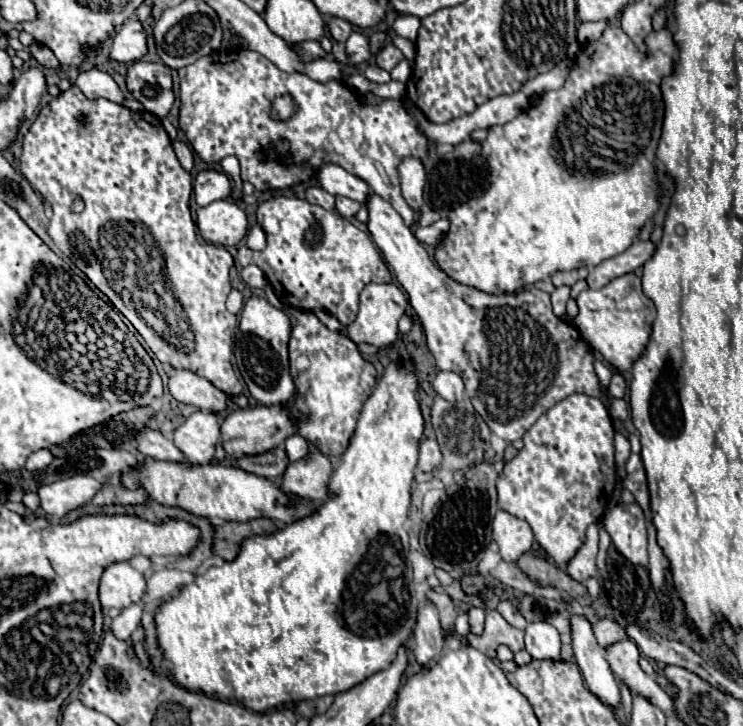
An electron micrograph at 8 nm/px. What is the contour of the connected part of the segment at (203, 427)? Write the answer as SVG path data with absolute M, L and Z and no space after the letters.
M195 411L175 429L175 445L193 465L209 465L219 441L219 417L207 411Z

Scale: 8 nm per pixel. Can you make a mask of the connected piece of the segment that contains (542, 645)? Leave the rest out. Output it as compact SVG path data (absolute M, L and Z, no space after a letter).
M541 621L541 623L531 623L525 629L525 651L533 659L559 659L559 649L561 649L561 639L559 631Z

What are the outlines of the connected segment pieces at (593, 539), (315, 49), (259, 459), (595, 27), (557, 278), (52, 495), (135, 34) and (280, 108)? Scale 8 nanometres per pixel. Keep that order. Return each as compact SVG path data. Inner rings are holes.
M591 525L587 529L587 541L567 565L567 575L571 575L579 583L585 583L587 579L595 577L597 575L597 565L595 565L597 545L599 545L599 527Z
M305 41L303 45L295 45L299 55L305 59L305 61L311 61L311 59L317 59L317 57L325 57L327 53L323 51L323 47L319 45L319 41Z
M271 449L263 455L251 455L251 457L241 457L237 461L233 461L233 465L255 473L259 477L267 477L267 479L281 479L285 467L287 467L289 459L285 449Z
M595 21L595 23L581 23L577 29L579 41L595 41L601 37L603 29L607 27L605 21Z
M575 269L573 271L559 271L559 273L553 275L553 285L555 287L561 287L561 285L569 285L571 287L577 279L579 279L579 275L577 275Z
M87 475L59 479L39 489L41 507L53 517L65 517L69 511L91 503L93 495L103 487L101 481Z
M129 19L117 29L117 35L111 43L111 59L129 63L139 61L147 55L147 33L139 19Z
M281 95L281 99L273 99L273 119L289 119L293 117L293 111L297 111L297 105L293 103L293 99L289 99L289 95Z

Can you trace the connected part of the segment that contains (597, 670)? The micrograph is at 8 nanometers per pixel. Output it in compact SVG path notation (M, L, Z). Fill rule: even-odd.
M573 611L571 633L573 633L575 661L581 669L587 689L601 703L617 709L621 705L619 683L617 683L617 679L613 679L613 671L609 671L609 663L605 659L605 649L599 647L595 635L591 631L591 623L585 619L585 615Z

